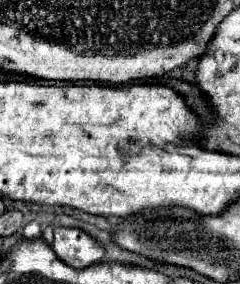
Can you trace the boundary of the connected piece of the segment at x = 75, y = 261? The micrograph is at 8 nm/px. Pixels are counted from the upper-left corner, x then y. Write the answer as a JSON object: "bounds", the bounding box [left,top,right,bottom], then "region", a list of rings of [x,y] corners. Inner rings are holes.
{"bounds":[55,228,105,268],"region":[[[55,228],[55,254],[73,268],[85,268],[105,256],[105,248],[87,232],[79,228]]]}

